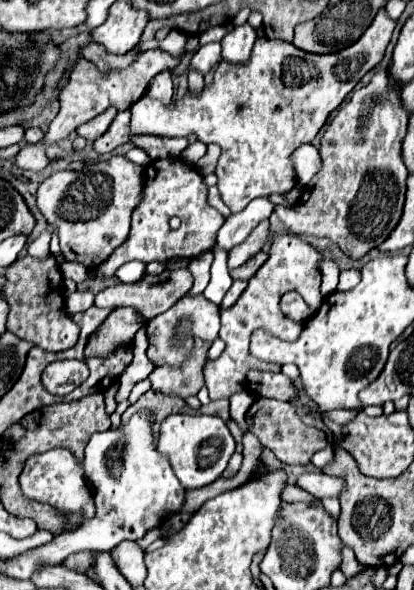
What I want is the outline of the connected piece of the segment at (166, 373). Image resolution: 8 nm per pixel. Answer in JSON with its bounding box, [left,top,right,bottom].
[151,338,211,398]

